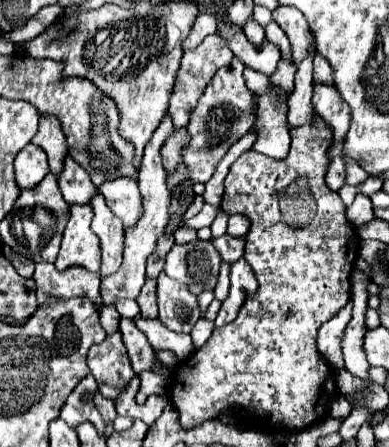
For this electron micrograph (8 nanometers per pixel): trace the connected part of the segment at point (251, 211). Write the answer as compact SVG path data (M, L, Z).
M316 115L316 119L310 125L300 125L300 127L290 129L290 137L292 137L292 147L290 147L290 153L288 153L286 159L276 161L276 159L262 155L254 150L249 150L232 163L230 173L224 179L224 195L222 195L222 205L220 207L228 215L240 213L240 215L246 215L250 219L252 225L250 225L250 231L246 235L244 259L254 269L254 275L256 275L260 287L258 287L256 295L252 295L252 297L248 297L244 301L244 305L240 307L238 317L232 323L228 323L228 325L224 325L220 329L216 327L212 337L208 339L208 343L202 349L198 349L192 357L188 357L184 363L178 363L178 367L174 369L172 379L170 379L170 387L172 387L170 397L172 397L172 403L174 403L176 411L178 411L178 415L180 415L180 423L182 423L184 429L190 429L190 427L194 427L198 423L204 423L208 419L216 419L224 411L240 411L242 415L248 413L248 419L252 419L252 421L258 419L264 425L270 425L270 421L276 421L282 427L286 427L288 431L300 431L300 429L310 427L316 419L320 419L320 417L324 417L328 413L328 403L336 393L336 389L334 389L334 373L332 373L330 365L326 363L326 359L316 349L316 333L318 333L320 325L326 323L328 319L332 319L350 299L350 273L352 273L354 263L358 259L360 239L356 239L356 229L346 219L346 207L344 207L342 199L338 197L338 193L330 191L326 181L324 181L324 175L326 175L328 165L330 165L328 149L332 145L332 131L324 123L324 119L318 119L318 115Z

